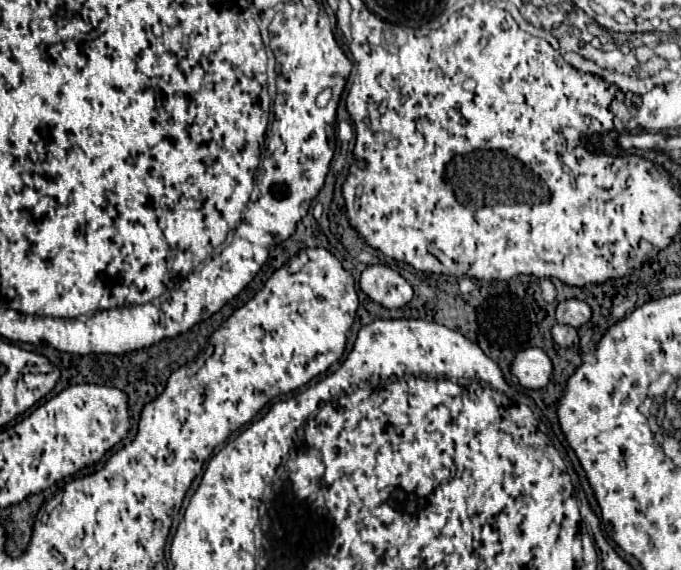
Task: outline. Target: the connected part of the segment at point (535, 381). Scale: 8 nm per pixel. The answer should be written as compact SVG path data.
M526 348L518 352L510 364L510 372L518 378L520 386L540 390L548 384L552 362L540 348Z

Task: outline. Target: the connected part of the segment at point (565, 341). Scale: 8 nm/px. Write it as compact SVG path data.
M556 324L556 326L552 328L552 338L554 338L554 342L556 342L556 344L560 344L560 346L568 348L568 346L572 346L572 344L574 344L576 328L566 326L566 324Z

